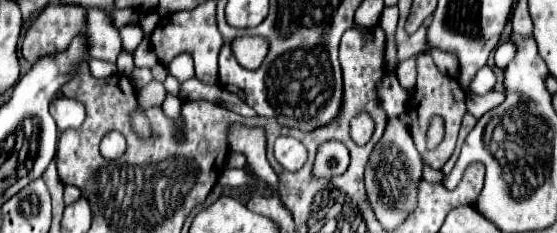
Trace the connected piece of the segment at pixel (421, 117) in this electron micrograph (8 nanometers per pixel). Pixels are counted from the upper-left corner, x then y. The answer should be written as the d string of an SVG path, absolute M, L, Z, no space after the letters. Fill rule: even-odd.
M428 53L416 57L416 69L418 69L418 81L416 81L416 89L412 93L412 101L408 101L408 115L412 119L412 129L414 129L414 145L416 145L418 153L422 155L424 163L428 163L432 169L442 169L442 165L454 153L462 120L467 113L467 95L462 91L462 87L458 87L456 81L452 81L450 77L442 75L436 69L436 65ZM432 115L442 115L446 119L446 139L442 141L442 145L438 149L428 151L424 147L424 131L426 131Z

